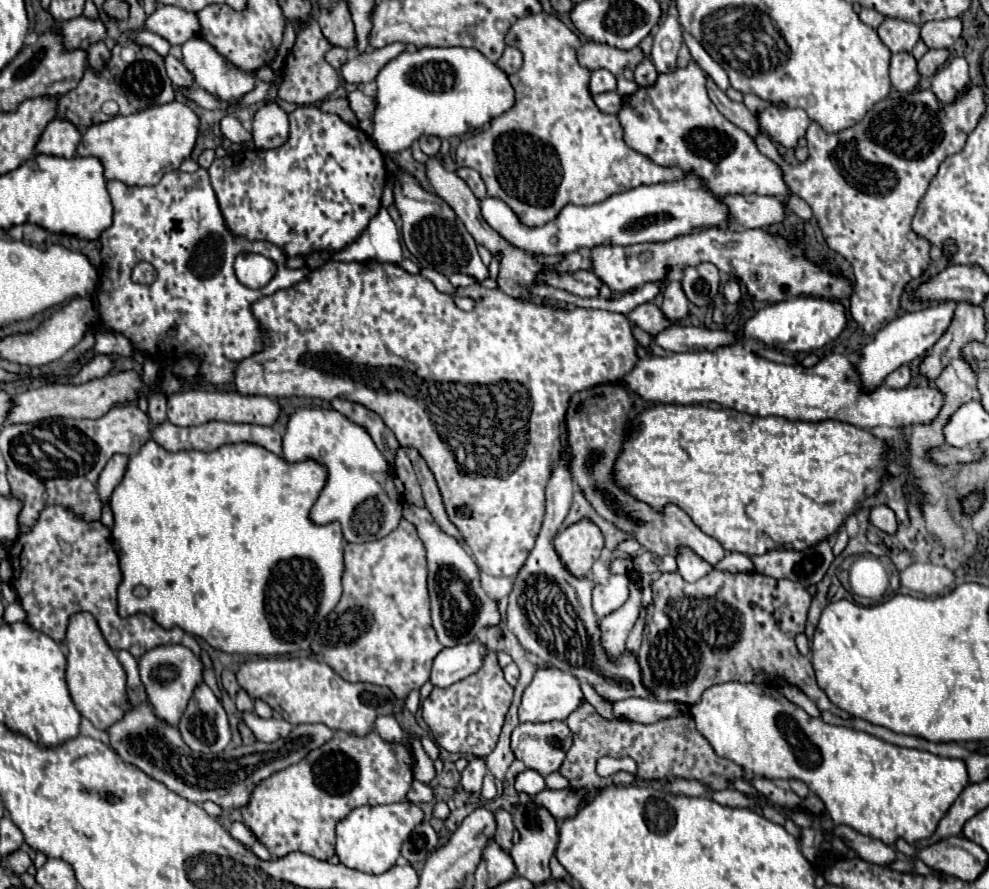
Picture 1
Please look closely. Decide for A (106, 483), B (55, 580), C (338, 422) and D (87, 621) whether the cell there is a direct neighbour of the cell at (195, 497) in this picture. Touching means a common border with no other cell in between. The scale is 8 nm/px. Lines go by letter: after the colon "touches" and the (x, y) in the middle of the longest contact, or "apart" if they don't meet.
A: touches (120, 481)
B: touches (138, 611)
C: touches (319, 493)
D: apart

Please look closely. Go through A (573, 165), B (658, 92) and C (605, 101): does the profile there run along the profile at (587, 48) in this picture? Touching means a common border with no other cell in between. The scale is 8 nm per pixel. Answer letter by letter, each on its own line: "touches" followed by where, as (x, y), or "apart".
A: touches (578, 61)
B: apart
C: apart

